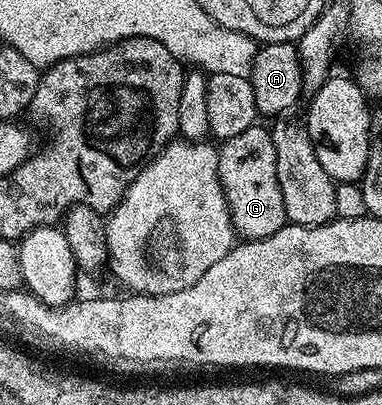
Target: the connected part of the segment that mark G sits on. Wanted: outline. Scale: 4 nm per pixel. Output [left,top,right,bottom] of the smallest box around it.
[218,126,287,236]

